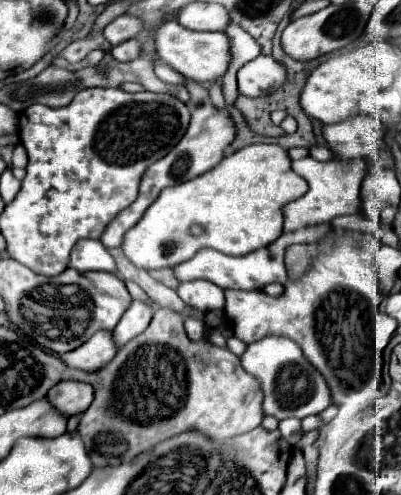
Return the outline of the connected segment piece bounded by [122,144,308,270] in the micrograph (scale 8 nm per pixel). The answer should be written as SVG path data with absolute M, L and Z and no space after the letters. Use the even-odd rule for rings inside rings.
M250 144L202 176L164 188L140 222L126 232L124 254L138 268L154 270L186 262L202 248L244 256L272 244L282 234L282 208L308 190L308 184L290 164L292 160L282 146Z

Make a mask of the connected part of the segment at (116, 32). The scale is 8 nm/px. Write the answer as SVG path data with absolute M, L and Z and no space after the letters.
M122 14L118 18L114 18L106 28L104 28L104 38L112 44L112 46L118 46L120 42L124 40L130 40L134 38L138 32L142 30L142 22L134 16L128 16L128 14Z

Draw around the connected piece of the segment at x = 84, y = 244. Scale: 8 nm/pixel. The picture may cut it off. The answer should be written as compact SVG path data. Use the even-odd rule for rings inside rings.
M98 240L76 242L70 254L68 268L74 268L81 273L90 272L90 270L104 270L104 272L117 274L114 258Z

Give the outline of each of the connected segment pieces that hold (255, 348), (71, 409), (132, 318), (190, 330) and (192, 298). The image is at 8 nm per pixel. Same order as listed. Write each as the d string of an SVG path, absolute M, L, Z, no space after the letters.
M264 336L248 344L246 352L240 356L242 368L248 374L256 376L264 390L264 416L274 416L276 420L284 418L306 418L310 414L320 414L332 404L330 388L322 374L310 366L310 360L302 354L300 346L284 336Z
M64 380L50 388L48 398L64 416L74 416L88 410L94 400L94 388L84 382Z
M134 300L130 304L130 308L124 312L124 316L120 318L118 326L114 328L116 346L120 348L126 342L130 342L134 336L142 334L148 328L148 324L150 324L152 314L154 314L154 310L148 304L140 302L140 300Z
M190 316L190 318L186 318L184 326L186 326L186 334L188 334L192 340L202 340L202 334L204 334L204 324L202 324L202 320L200 320L200 318Z
M184 282L176 292L184 300L184 304L194 310L224 310L224 290L214 286L212 282Z

